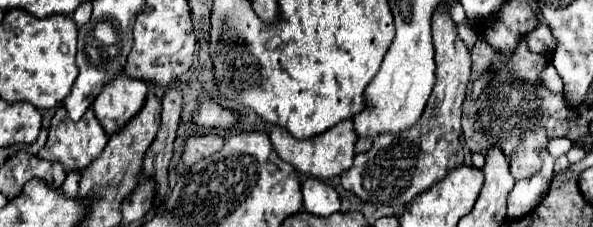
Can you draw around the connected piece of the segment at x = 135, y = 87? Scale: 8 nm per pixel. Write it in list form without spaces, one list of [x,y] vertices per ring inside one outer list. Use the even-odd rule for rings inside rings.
[[[120,74],[110,84],[106,84],[92,104],[98,122],[110,136],[124,128],[144,106],[148,96],[148,86],[140,80],[130,80]]]

